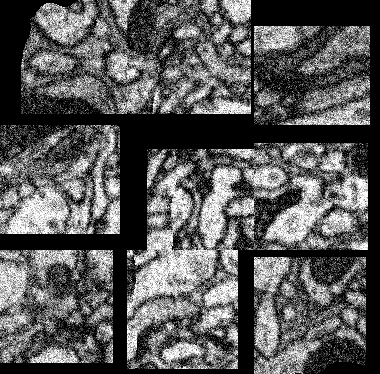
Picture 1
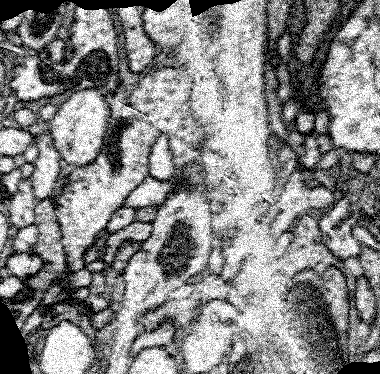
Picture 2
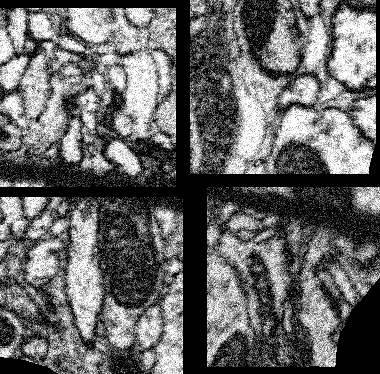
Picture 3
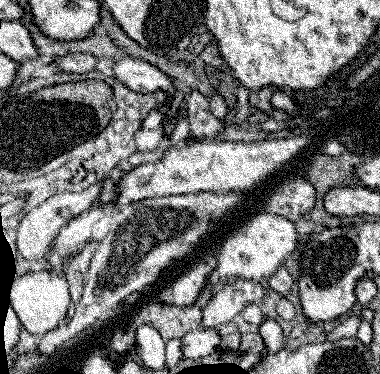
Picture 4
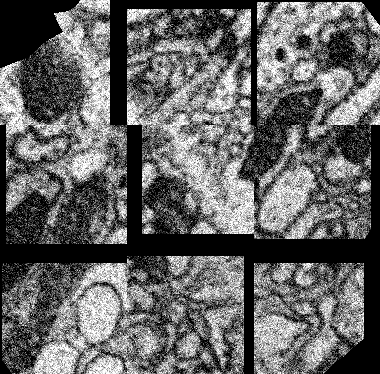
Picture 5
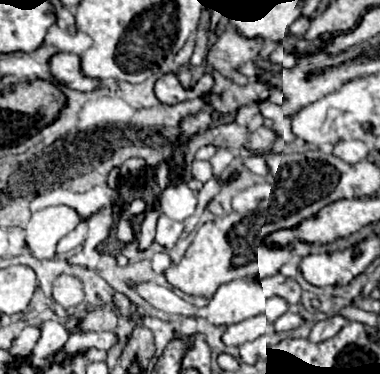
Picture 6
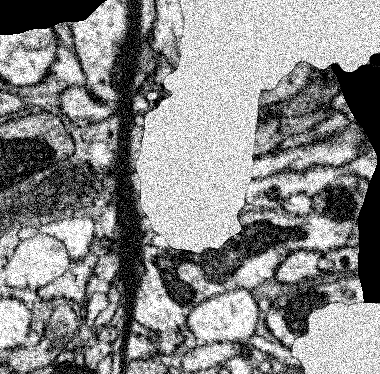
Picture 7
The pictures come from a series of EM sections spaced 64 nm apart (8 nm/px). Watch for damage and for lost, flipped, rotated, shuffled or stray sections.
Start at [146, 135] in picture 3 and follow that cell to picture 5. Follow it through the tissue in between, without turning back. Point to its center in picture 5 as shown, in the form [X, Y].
[98, 312]

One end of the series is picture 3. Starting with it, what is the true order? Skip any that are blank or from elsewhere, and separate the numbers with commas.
3, 6, 5, 7, 1, 2, 4

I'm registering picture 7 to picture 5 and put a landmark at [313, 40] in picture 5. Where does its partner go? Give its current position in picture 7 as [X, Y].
[322, 185]

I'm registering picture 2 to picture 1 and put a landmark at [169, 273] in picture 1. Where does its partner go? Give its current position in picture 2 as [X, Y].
[82, 221]

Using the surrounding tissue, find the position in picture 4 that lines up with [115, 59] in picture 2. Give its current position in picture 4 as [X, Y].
[341, 228]

